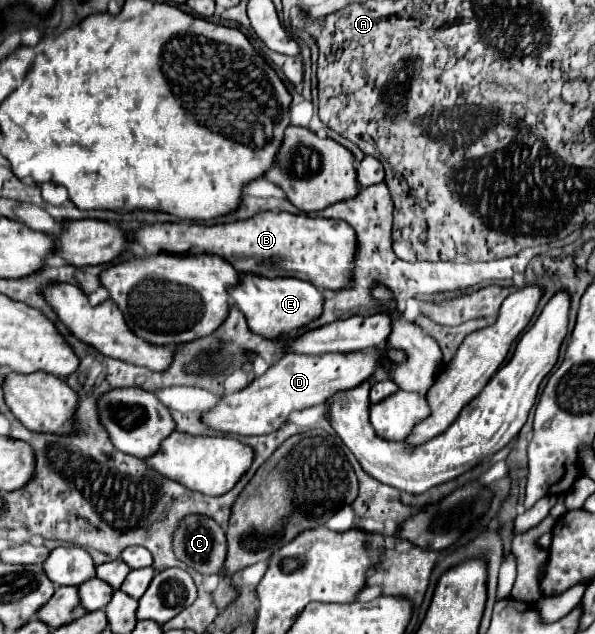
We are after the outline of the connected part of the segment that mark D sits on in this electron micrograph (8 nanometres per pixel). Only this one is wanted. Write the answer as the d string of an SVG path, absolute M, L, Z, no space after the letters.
M376 348L374 354L370 352L334 352L334 354L320 354L320 356L306 356L306 354L286 354L278 364L274 364L264 376L256 378L250 382L242 392L238 394L224 394L222 400L218 402L216 408L204 414L204 422L212 426L214 430L226 432L226 434L242 434L242 436L252 436L252 434L270 434L276 432L282 424L286 424L290 412L298 412L310 406L324 404L328 398L338 394L340 390L350 390L360 386L362 382L370 380L376 374L376 368L384 366L384 362L390 364L402 364L406 360L406 354L396 348Z

